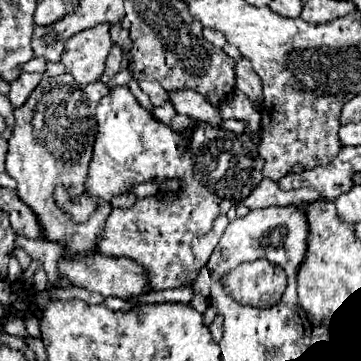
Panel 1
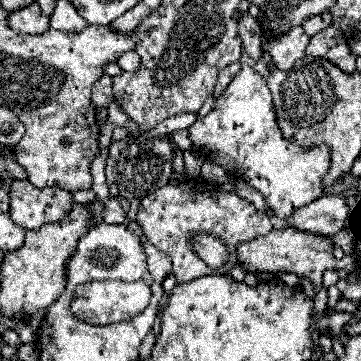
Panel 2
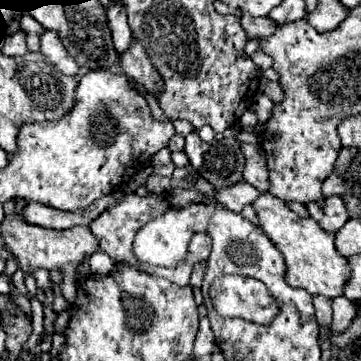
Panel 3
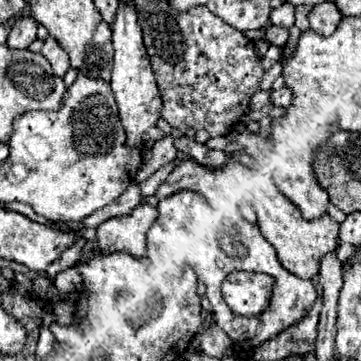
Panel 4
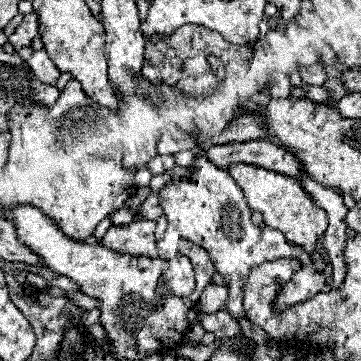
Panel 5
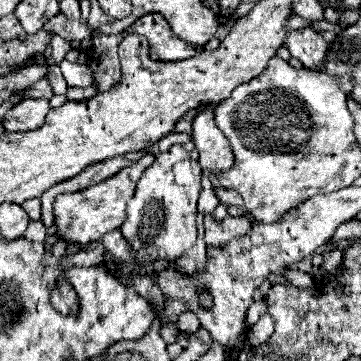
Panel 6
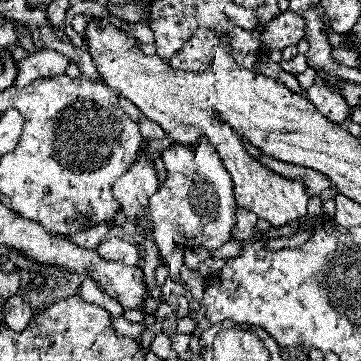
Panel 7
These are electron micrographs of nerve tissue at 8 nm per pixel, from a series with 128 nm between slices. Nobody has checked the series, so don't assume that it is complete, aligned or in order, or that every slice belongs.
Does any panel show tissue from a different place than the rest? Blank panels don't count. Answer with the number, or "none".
none

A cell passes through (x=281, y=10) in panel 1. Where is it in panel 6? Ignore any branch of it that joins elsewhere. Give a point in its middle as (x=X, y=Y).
(x=69, y=8)

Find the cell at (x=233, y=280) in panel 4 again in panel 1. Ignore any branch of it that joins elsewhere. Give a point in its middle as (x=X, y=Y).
(x=257, y=283)

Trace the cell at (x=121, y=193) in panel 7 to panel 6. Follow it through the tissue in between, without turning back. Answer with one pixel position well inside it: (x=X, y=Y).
(x=213, y=158)

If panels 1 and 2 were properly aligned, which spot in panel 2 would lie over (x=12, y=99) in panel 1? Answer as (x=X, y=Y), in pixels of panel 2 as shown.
(x=355, y=82)

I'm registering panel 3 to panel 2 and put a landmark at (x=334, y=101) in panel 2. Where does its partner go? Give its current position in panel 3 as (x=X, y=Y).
(x=22, y=100)

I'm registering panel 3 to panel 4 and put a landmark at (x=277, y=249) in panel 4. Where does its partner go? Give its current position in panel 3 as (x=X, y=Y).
(x=275, y=255)

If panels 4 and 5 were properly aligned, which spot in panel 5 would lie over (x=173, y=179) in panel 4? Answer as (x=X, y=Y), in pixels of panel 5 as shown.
(x=176, y=184)

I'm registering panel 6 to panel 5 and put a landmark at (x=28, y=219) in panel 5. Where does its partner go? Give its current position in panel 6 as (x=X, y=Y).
(x=325, y=208)

